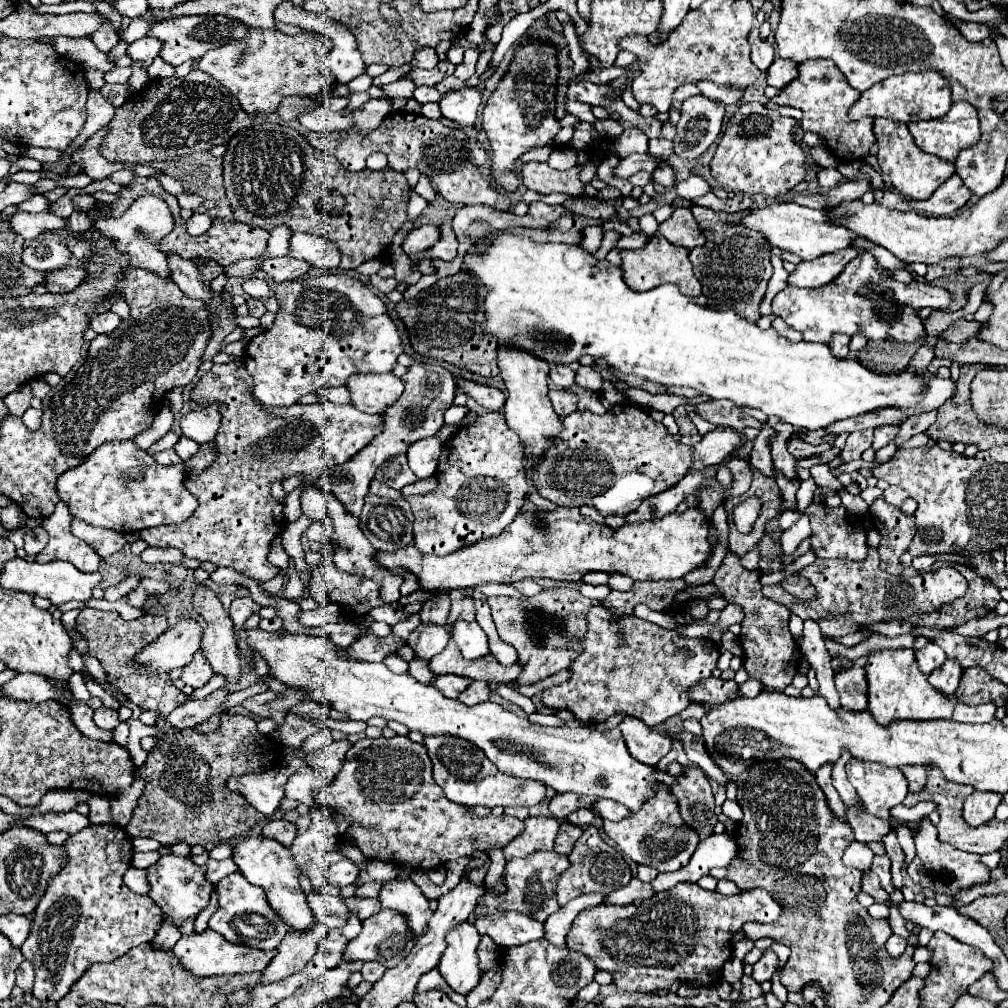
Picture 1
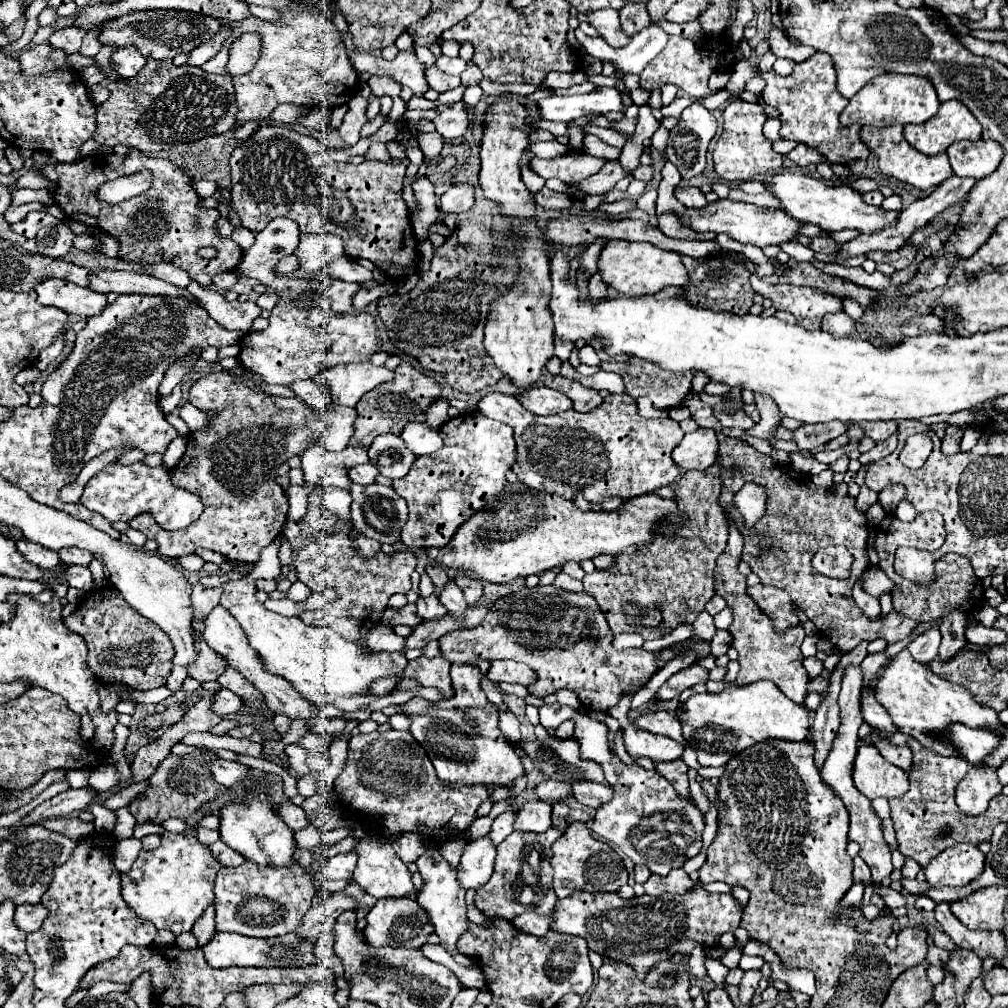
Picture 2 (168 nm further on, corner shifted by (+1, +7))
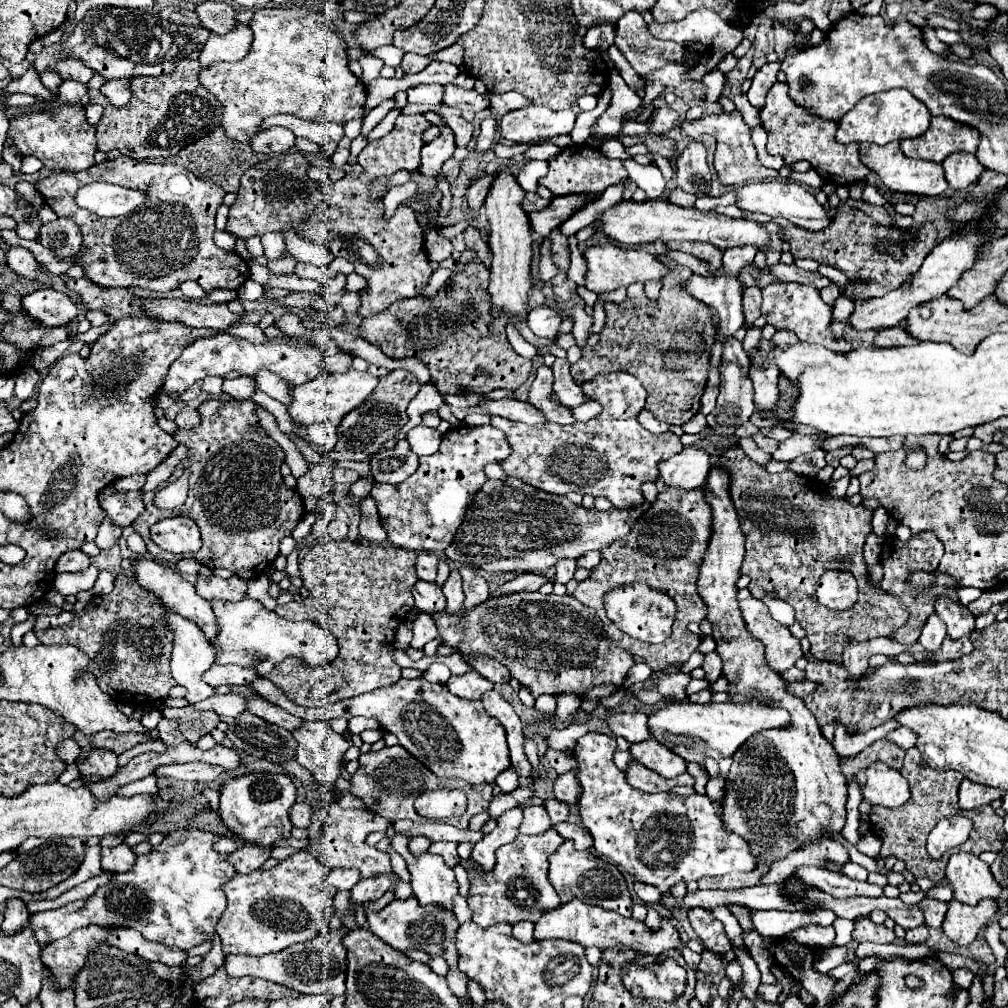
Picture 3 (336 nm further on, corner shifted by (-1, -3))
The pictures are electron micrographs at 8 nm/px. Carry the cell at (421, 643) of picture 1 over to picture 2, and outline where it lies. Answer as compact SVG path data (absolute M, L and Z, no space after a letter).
M431 594L431 596L427 596L427 598L419 596L415 604L417 604L417 614L419 614L421 618L425 618L425 620L429 620L429 618L439 618L439 616L443 616L443 614L447 612L447 608L439 602L437 594Z

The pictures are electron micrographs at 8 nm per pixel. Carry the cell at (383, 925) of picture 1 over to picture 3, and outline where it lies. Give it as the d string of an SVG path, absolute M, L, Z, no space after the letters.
M417 898L407 900L393 900L381 912L367 912L367 926L369 930L379 936L385 944L397 948L399 952L407 950L423 950L431 956L443 956L449 964L449 988L457 998L467 996L467 976L457 968L457 948L455 948L455 932L459 928L457 918L437 906L419 906Z

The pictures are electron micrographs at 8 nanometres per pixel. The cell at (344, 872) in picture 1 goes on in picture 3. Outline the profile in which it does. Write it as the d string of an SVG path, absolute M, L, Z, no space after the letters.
M333 868L329 870L329 884L337 890L351 890L361 880L359 872L351 868Z

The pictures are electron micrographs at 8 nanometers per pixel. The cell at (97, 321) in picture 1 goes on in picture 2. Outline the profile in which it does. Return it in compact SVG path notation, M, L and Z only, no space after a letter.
M55 278L39 282L35 286L35 292L37 292L37 302L41 306L55 306L67 314L79 314L87 318L99 314L107 306L105 294Z

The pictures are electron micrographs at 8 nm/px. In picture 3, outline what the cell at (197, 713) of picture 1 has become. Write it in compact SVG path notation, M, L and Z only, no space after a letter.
M101 730L95 738L93 738L93 748L107 748L113 750L117 754L133 748L135 744L147 742L147 734L141 736L137 732L127 732L127 734L119 734L119 732L109 732L109 730Z

